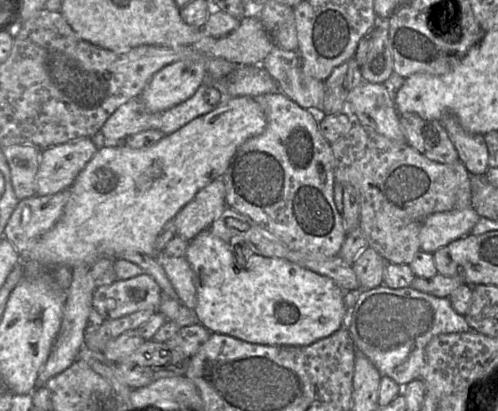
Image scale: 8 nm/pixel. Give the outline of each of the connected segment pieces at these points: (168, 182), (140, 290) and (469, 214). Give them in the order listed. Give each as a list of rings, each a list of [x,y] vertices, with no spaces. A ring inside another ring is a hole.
[[[250,96],[225,98],[215,109],[197,117],[180,130],[164,136],[154,146],[132,149],[124,144],[100,148],[69,187],[69,199],[57,223],[43,234],[29,251],[28,260],[48,266],[74,267],[93,265],[102,258],[120,258],[126,251],[137,251],[155,258],[163,267],[178,299],[194,311],[197,303],[193,270],[184,257],[167,256],[157,252],[156,238],[164,225],[188,203],[202,188],[226,172],[238,147],[247,139],[261,134],[266,118],[257,100]]]
[[[144,273],[96,288],[92,308],[96,309],[104,320],[118,319],[137,311],[157,312],[161,296],[162,290],[158,283]]]
[[[471,206],[429,215],[420,229],[420,249],[433,254],[449,243],[470,234],[479,219],[480,216]]]

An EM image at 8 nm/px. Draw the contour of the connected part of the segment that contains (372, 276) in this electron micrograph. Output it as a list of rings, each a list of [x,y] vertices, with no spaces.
[[[366,247],[355,259],[352,268],[361,290],[376,288],[383,284],[387,262],[373,248]]]

